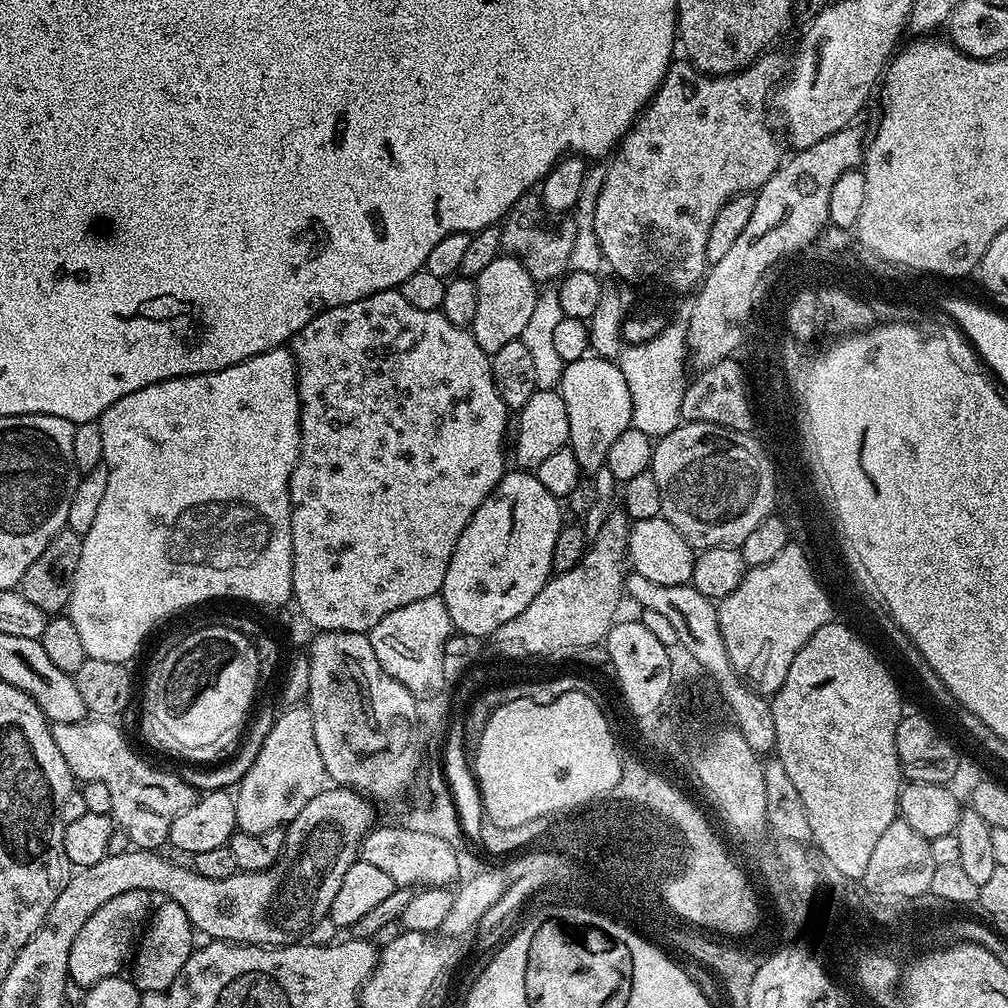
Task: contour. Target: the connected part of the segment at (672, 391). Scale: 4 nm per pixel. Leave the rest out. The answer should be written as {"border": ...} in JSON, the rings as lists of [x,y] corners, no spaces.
{"border":[[[670,322],[665,323],[660,333],[650,338],[649,341],[646,341],[644,344],[629,344],[623,349],[623,351],[621,351],[618,357],[618,365],[622,370],[622,374],[625,375],[626,383],[630,388],[630,402],[633,404],[631,427],[642,430],[642,434],[646,434],[647,436],[659,438],[661,436],[665,436],[666,434],[670,434],[679,424],[682,423],[680,419],[680,407],[682,406],[682,394],[684,393],[684,389],[686,387],[686,379],[684,380],[684,364],[686,368],[686,361],[689,359],[689,356],[690,349],[688,347],[688,326],[687,323],[684,322],[680,322],[680,324],[670,324]]]}

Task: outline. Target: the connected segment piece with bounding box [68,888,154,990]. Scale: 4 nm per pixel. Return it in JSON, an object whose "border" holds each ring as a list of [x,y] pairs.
{"border":[[[140,888],[126,890],[118,894],[118,898],[110,898],[90,918],[86,918],[86,926],[78,930],[78,938],[74,938],[74,946],[70,946],[70,962],[68,963],[68,978],[80,990],[87,990],[102,978],[110,978],[121,971],[120,968],[129,963],[134,952],[134,945],[145,927],[153,907],[154,900]]]}

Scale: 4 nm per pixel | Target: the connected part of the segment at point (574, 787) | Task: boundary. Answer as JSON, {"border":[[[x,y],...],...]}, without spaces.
{"border":[[[574,691],[545,704],[529,700],[508,702],[490,714],[474,761],[487,820],[500,827],[522,827],[536,818],[559,814],[565,805],[581,803],[590,794],[599,794],[616,782],[616,755],[611,744],[614,730],[608,725],[603,710],[590,697],[588,692]]]}

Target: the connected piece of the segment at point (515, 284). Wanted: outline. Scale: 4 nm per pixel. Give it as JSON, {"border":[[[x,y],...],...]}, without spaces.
{"border":[[[501,254],[482,270],[482,274],[474,277],[476,282],[476,305],[474,306],[474,322],[470,329],[474,342],[482,346],[486,353],[502,350],[509,342],[521,339],[530,317],[534,314],[538,282],[522,266],[522,262],[514,256]]]}

